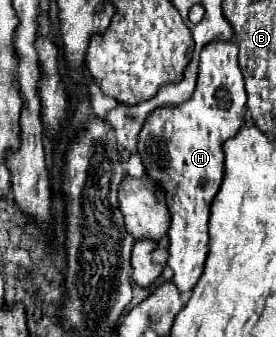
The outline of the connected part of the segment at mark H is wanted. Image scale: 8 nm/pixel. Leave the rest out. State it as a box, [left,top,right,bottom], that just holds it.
[138,40,246,294]

